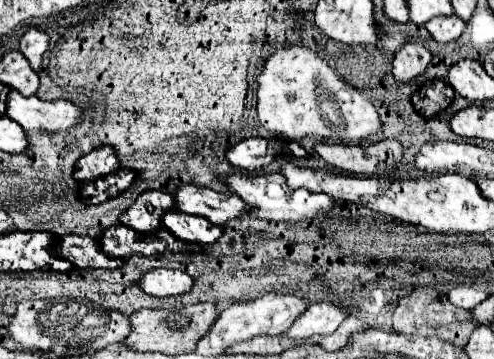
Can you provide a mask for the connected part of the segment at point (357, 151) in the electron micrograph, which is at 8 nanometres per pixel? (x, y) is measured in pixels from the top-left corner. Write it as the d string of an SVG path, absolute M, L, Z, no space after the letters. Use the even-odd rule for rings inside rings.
M380 142L380 146L346 146L346 144L316 144L316 154L326 160L332 168L356 174L356 176L378 176L380 164L388 158L390 146L394 144L394 156L402 158L400 142Z

